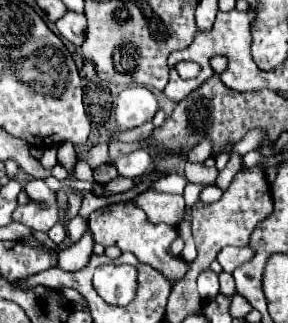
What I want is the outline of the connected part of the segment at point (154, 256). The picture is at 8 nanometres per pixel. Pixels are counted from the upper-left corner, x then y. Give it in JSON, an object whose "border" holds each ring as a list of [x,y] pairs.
{"border":[[[120,202],[120,204],[110,204],[106,208],[100,208],[90,214],[88,228],[94,236],[96,244],[102,246],[118,246],[122,252],[128,250],[132,252],[142,264],[152,266],[154,270],[166,274],[166,280],[170,280],[172,286],[176,286],[180,280],[184,280],[188,272],[188,262],[182,256],[174,256],[170,252],[172,242],[178,238],[178,228],[170,224],[152,224],[146,214],[136,208],[132,202]]]}

